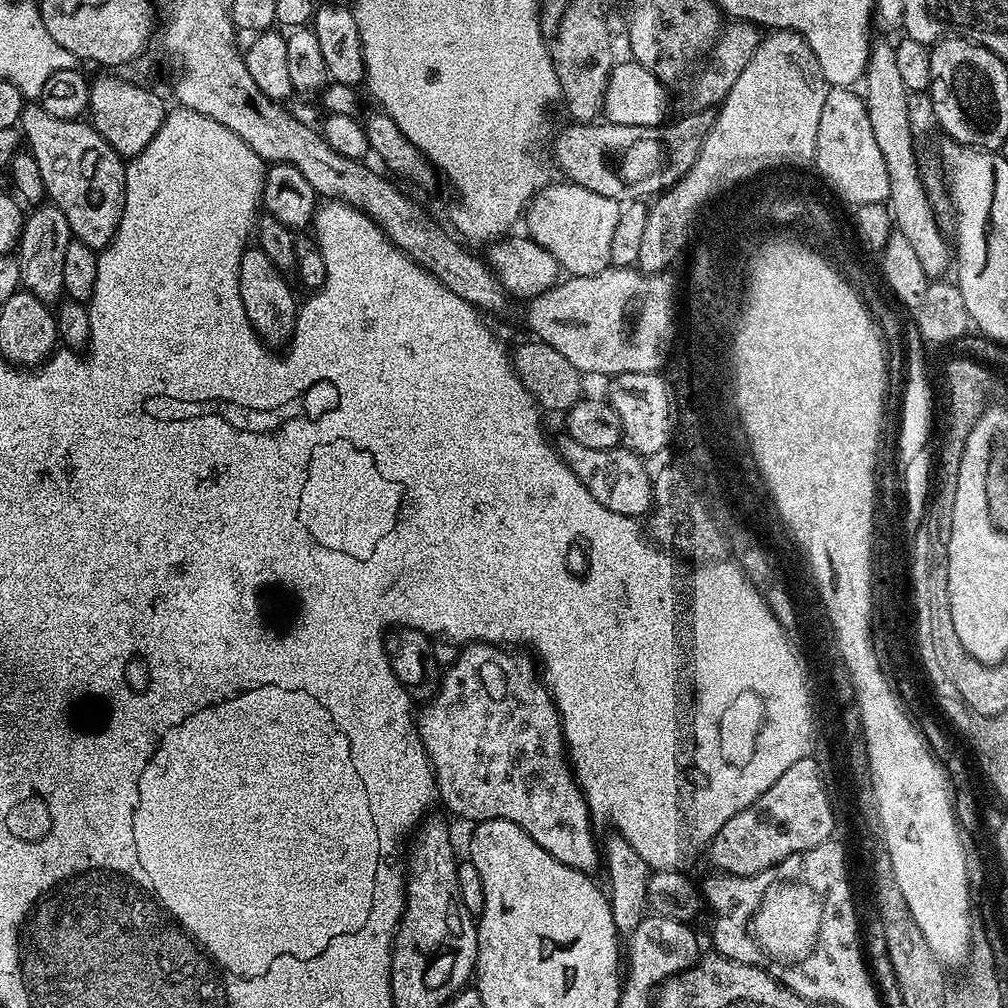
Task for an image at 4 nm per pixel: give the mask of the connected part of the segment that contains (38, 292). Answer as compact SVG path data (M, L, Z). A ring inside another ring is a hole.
M54 203L37 204L24 217L24 228L20 232L18 245L20 283L43 304L56 306L65 299L62 270L66 266L66 246L70 246L73 238L66 214L62 214L62 210L58 210Z

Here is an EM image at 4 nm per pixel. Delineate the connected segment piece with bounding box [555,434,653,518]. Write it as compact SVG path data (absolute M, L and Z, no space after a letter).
M566 434L561 435L561 440L555 441L555 446L556 451L560 453L560 459L566 462L566 466L570 466L578 482L582 482L582 486L586 486L586 490L594 494L594 502L606 506L606 510L614 514L623 516L644 518L651 513L652 476L644 469L645 461L639 452L633 452L628 446L594 450L590 446L574 442L574 438Z

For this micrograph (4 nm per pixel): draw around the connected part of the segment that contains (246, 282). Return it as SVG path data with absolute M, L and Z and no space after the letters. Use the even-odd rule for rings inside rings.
M259 246L245 247L240 254L240 272L236 275L242 306L250 326L259 334L261 340L269 346L284 346L292 339L296 325L298 299L287 284L285 273L280 271Z

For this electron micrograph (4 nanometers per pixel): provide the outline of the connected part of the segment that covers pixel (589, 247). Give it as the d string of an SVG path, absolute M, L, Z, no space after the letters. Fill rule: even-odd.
M549 182L528 202L522 217L527 235L538 246L550 250L568 276L589 276L598 274L612 264L610 241L618 226L621 201L602 198L586 186L571 182L555 184Z

